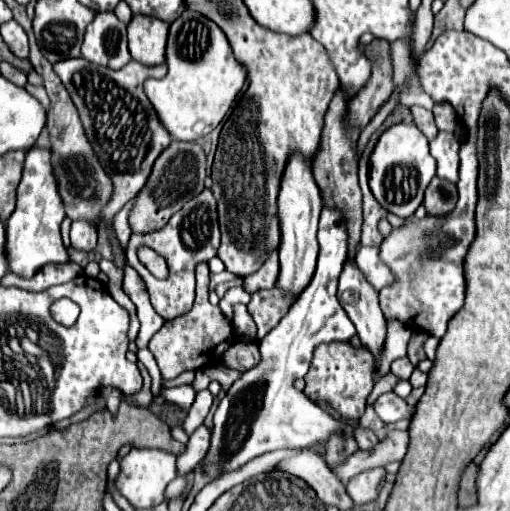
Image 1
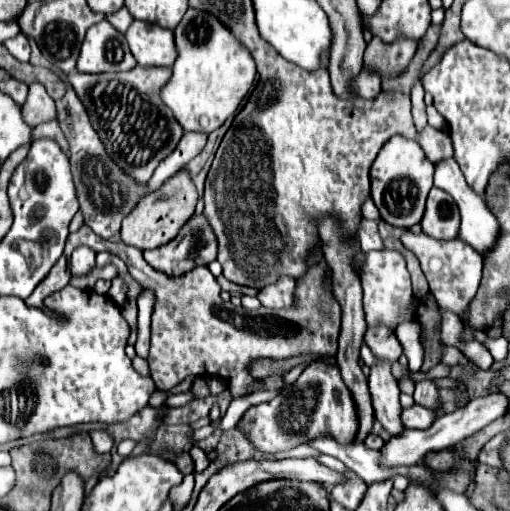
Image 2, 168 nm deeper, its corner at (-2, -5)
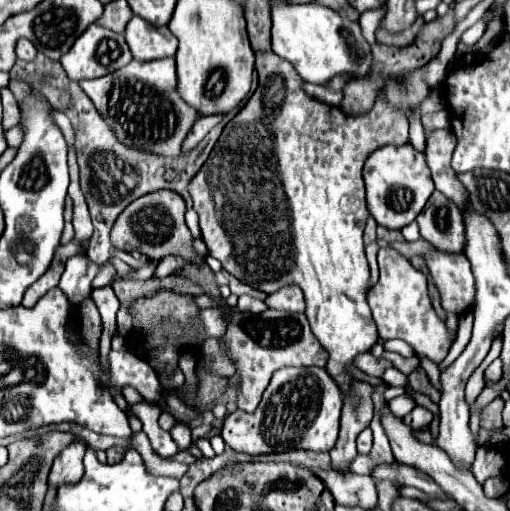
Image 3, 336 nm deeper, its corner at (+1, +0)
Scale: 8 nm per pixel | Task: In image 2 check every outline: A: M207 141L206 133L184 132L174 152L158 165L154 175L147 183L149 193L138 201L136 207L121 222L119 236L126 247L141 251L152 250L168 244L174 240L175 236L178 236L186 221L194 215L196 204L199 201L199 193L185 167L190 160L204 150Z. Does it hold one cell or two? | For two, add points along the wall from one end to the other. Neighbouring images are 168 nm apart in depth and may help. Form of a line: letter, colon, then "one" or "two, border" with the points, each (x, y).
A: two, border (184, 169), (182, 168), (174, 173), (155, 190), (149, 191)

